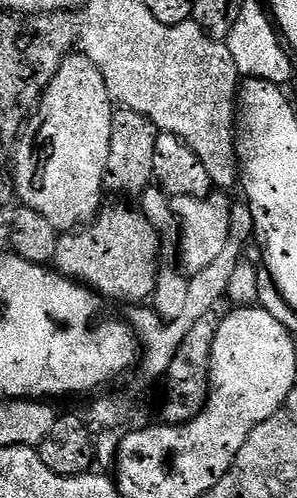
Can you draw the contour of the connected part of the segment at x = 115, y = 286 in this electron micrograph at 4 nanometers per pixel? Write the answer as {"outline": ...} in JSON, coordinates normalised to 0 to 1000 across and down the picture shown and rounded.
{"outline":[[[380,414],[343,420],[296,454],[256,464],[219,466],[195,476],[185,514],[172,528],[195,550],[300,576],[343,600],[384,598],[418,610],[488,610],[512,600],[529,568],[529,544],[542,534],[542,472],[471,420],[434,414]]]}

